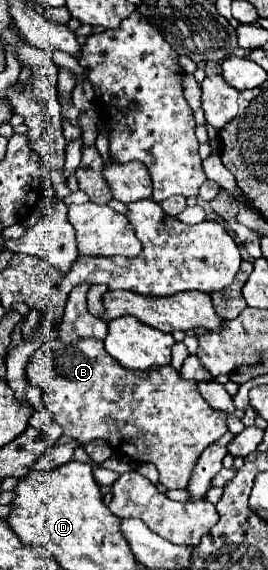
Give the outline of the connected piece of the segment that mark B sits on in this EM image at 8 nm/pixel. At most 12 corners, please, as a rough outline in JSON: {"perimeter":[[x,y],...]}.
{"perimeter":[[47,341],[29,385],[81,445],[105,439],[185,489],[227,431],[171,365]]}

